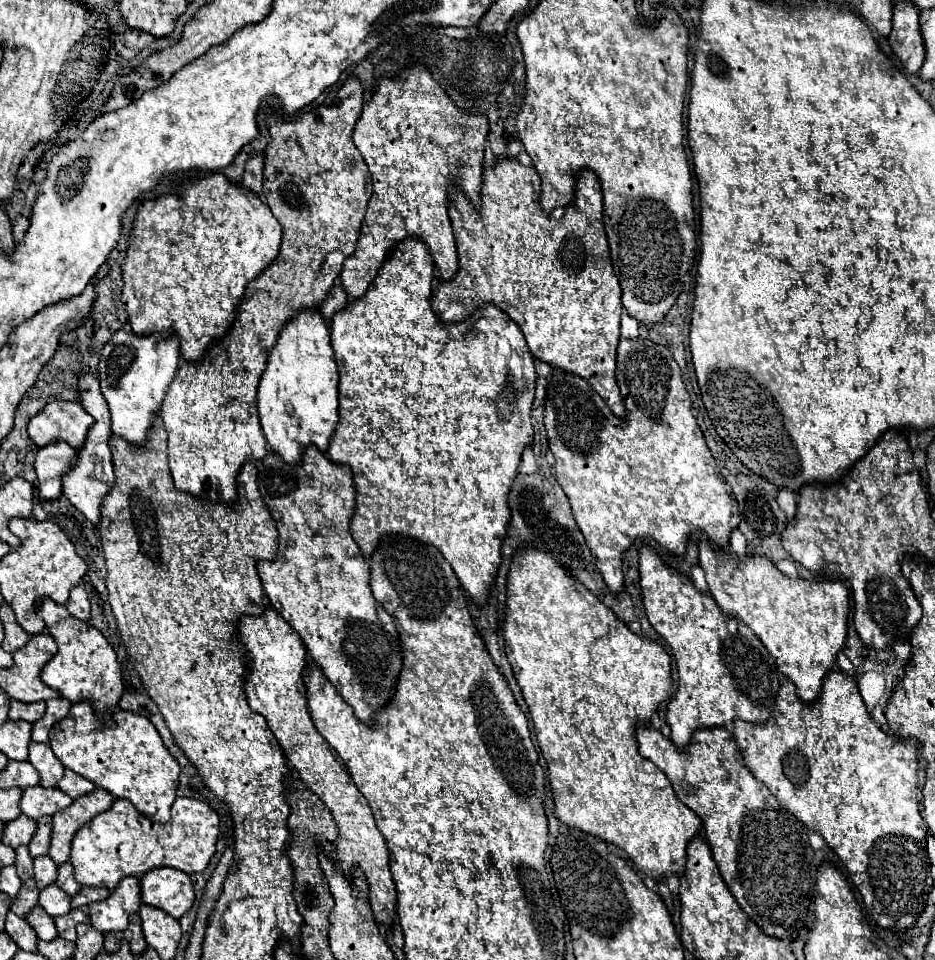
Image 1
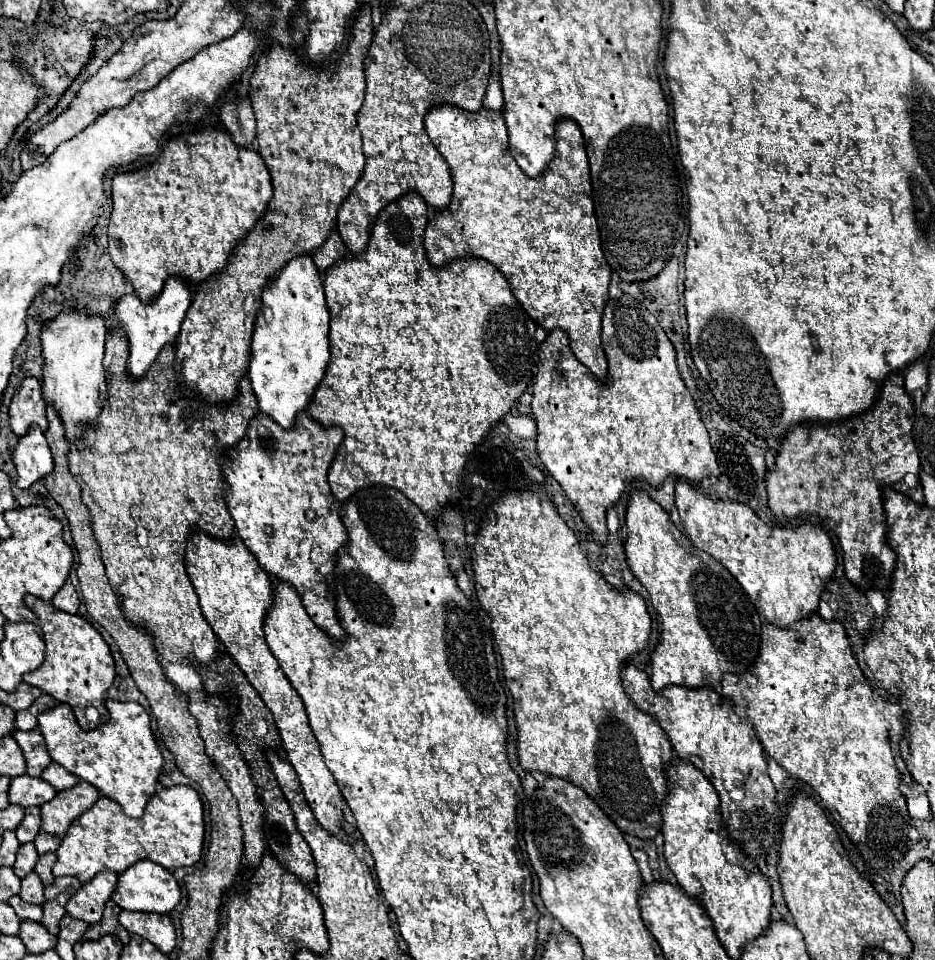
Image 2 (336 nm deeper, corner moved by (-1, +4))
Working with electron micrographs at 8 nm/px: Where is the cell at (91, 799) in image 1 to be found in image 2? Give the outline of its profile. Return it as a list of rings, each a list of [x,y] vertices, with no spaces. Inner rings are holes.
[[[80,781],[74,787],[58,791],[52,801],[44,803],[40,807],[42,827],[34,839],[38,855],[44,855],[48,851],[56,851],[60,841],[64,839],[70,823],[76,817],[80,817],[86,809],[90,809],[98,797],[100,795],[94,785]]]

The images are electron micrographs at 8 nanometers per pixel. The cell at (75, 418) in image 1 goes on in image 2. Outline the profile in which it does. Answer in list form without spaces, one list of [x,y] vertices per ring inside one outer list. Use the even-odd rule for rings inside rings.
[[[26,377],[22,385],[18,385],[18,393],[12,397],[8,407],[10,429],[22,437],[28,427],[34,423],[40,429],[48,427],[46,421],[46,401],[42,397],[42,385],[34,377]]]

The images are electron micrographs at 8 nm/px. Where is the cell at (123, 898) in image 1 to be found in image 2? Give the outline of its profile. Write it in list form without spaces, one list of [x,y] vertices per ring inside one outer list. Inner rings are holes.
[[[100,871],[92,881],[84,883],[66,903],[66,913],[82,919],[90,925],[98,923],[102,919],[104,903],[110,899],[112,889],[116,887],[118,875],[112,871]]]

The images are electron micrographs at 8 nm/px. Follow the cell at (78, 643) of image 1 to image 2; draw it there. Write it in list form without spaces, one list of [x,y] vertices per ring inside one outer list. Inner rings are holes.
[[[26,595],[24,603],[28,609],[32,609],[40,621],[42,635],[46,641],[46,657],[44,663],[26,673],[22,679],[42,689],[44,693],[52,695],[60,703],[68,703],[80,723],[82,729],[88,729],[86,721],[86,707],[96,707],[102,721],[108,721],[108,711],[104,707],[106,691],[114,681],[114,659],[110,653],[110,647],[102,639],[102,635],[80,615],[68,615],[60,609],[56,609],[52,603],[46,603],[38,597]]]

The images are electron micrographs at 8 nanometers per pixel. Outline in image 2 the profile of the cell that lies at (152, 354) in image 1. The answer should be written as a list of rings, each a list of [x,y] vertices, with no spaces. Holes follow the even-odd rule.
[[[172,277],[166,279],[166,285],[162,289],[162,293],[152,301],[152,303],[142,303],[138,299],[136,293],[124,295],[118,305],[114,307],[114,313],[110,317],[106,317],[106,327],[122,327],[128,335],[128,343],[130,343],[130,359],[128,359],[128,369],[132,373],[132,377],[142,377],[150,365],[154,363],[156,355],[160,353],[160,349],[166,343],[174,343],[180,331],[180,325],[186,317],[186,311],[190,307],[192,301],[192,287],[188,285],[188,281],[184,281],[182,277]]]

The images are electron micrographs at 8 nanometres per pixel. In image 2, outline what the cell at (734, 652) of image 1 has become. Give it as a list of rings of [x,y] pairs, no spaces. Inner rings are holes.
[[[632,491],[626,527],[628,567],[648,589],[662,623],[660,645],[654,647],[650,659],[652,687],[656,691],[668,685],[718,687],[726,671],[746,673],[758,657],[762,621],[732,573],[706,551],[696,549],[646,491]]]

